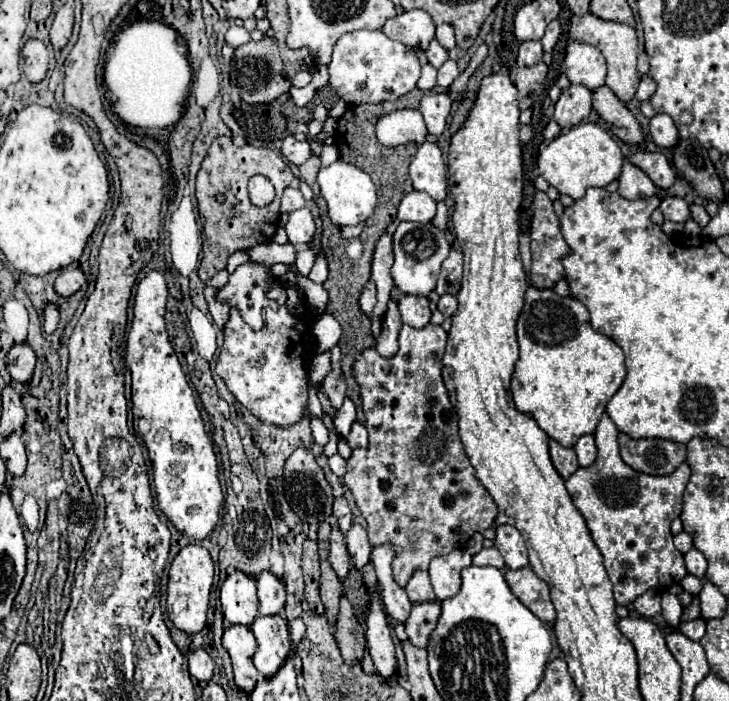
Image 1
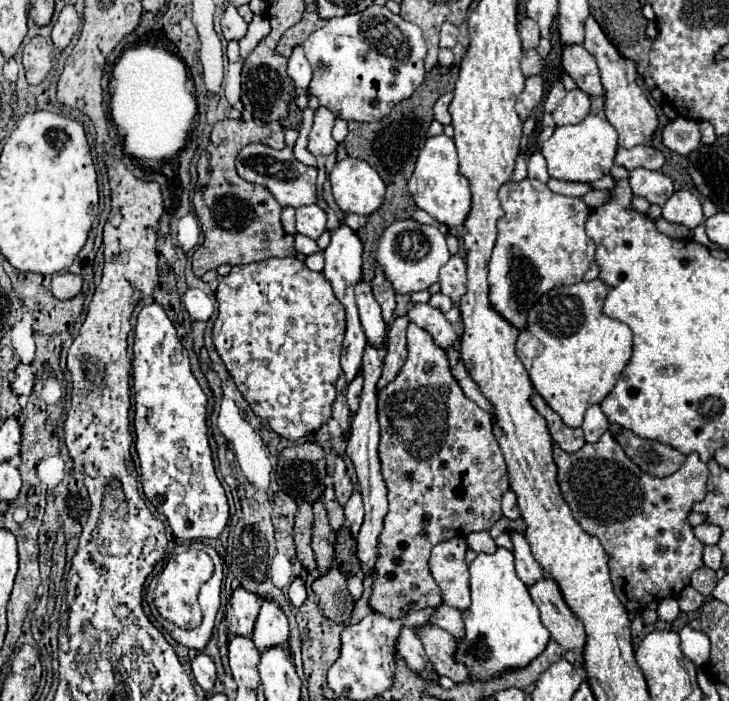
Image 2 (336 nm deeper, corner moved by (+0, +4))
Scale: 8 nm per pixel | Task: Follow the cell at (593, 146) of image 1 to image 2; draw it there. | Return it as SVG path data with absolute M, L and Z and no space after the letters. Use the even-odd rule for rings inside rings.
M588 114L576 126L560 126L556 132L542 144L540 152L548 162L548 174L566 182L584 182L592 184L602 176L610 174L614 156L618 150L618 132L606 118Z

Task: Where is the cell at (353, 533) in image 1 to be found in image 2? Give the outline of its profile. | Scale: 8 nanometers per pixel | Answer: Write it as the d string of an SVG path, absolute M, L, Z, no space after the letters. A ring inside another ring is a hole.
M354 492L350 496L350 500L346 502L344 506L344 512L346 512L346 526L350 528L352 536L358 536L360 532L360 526L364 522L364 506L362 506L362 498L360 498L360 492Z

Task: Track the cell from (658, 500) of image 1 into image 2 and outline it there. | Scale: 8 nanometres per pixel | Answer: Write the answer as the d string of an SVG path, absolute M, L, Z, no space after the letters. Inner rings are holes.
M604 432L596 444L584 444L584 448L572 454L562 452L558 446L554 446L554 460L558 464L558 484L562 496L568 502L578 524L586 532L592 532L592 536L596 536L602 542L608 554L614 592L620 598L620 602L626 606L630 618L634 618L634 614L640 612L648 602L678 598L678 594L688 586L692 572L702 568L704 546L692 534L686 516L690 512L690 506L698 500L704 500L706 496L706 480L708 480L706 464L696 454L690 454L686 456L680 470L676 470L666 478L656 478L642 472L624 454L624 450L610 432Z

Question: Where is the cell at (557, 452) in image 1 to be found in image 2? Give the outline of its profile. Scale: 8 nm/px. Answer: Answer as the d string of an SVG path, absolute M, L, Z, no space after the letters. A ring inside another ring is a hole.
M538 394L532 396L532 404L534 404L534 408L546 418L554 442L556 442L564 452L576 452L576 450L580 450L580 448L584 446L582 430L580 430L580 428L568 428L568 426L562 422L562 418L560 418Z

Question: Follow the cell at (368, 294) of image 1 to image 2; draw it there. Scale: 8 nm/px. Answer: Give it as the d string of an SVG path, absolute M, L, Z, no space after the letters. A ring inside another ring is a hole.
M368 282L356 284L356 304L360 312L360 322L366 338L372 346L382 346L386 342L386 324L380 314L380 306L372 296L372 286Z

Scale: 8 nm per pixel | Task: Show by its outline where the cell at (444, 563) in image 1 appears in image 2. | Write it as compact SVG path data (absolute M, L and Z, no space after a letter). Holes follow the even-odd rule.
M452 538L436 544L430 556L430 572L442 590L442 600L458 610L470 606L470 576L468 564L464 562L466 550L464 538Z

